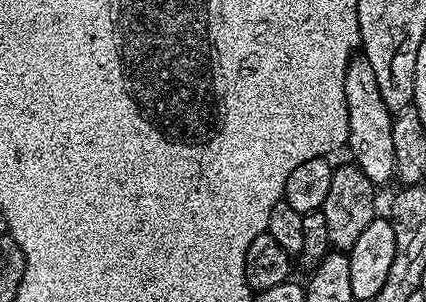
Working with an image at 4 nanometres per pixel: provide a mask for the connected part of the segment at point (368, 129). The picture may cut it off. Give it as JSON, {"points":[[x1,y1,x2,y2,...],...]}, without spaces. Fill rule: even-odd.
{"points":[[364,56,351,58,348,72,344,72,344,100,348,100,348,140,346,146,352,157,353,165,368,176,375,187,382,188,389,178,395,177,396,152,392,148,392,124,394,114,384,104,380,96,380,86,376,84,376,72]]}

